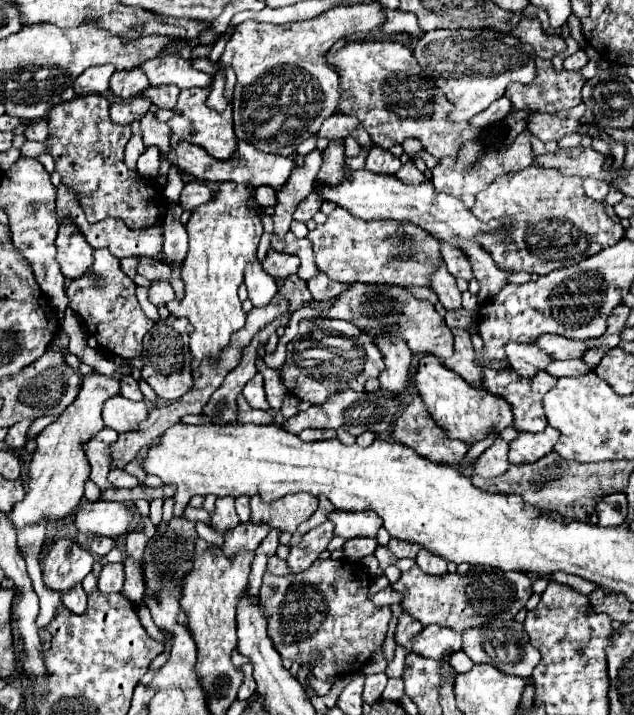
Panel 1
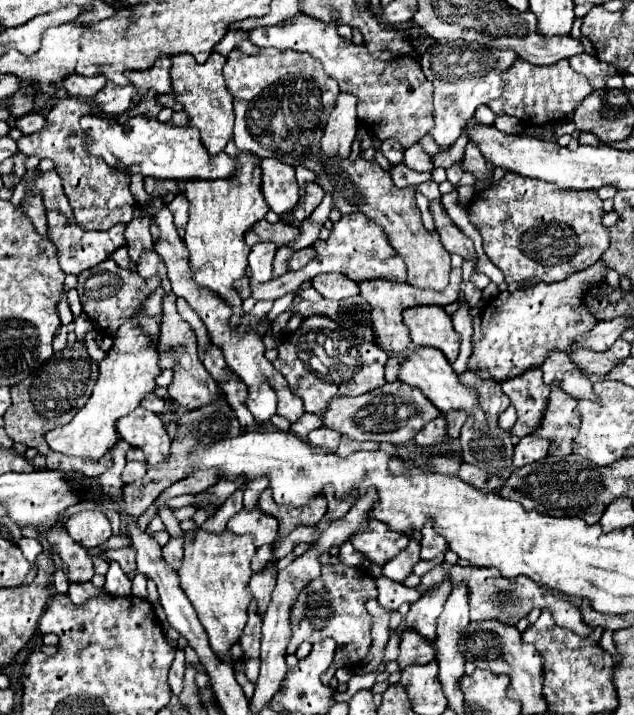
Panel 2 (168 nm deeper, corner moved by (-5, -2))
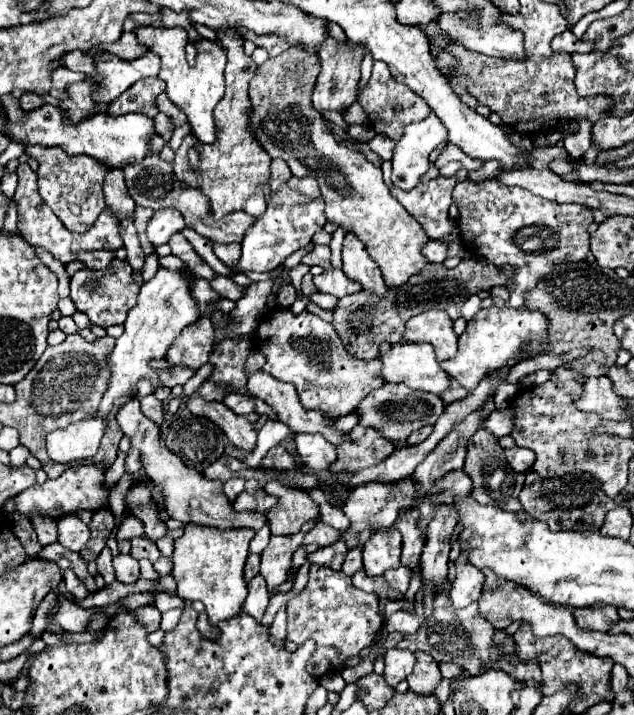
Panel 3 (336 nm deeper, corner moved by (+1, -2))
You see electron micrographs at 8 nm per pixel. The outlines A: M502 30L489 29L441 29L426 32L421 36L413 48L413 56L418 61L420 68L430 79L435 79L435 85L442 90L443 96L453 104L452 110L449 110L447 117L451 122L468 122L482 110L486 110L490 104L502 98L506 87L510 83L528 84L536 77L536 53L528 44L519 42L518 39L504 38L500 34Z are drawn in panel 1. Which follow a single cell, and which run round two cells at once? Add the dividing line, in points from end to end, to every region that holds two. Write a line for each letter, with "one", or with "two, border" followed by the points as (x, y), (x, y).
A: one

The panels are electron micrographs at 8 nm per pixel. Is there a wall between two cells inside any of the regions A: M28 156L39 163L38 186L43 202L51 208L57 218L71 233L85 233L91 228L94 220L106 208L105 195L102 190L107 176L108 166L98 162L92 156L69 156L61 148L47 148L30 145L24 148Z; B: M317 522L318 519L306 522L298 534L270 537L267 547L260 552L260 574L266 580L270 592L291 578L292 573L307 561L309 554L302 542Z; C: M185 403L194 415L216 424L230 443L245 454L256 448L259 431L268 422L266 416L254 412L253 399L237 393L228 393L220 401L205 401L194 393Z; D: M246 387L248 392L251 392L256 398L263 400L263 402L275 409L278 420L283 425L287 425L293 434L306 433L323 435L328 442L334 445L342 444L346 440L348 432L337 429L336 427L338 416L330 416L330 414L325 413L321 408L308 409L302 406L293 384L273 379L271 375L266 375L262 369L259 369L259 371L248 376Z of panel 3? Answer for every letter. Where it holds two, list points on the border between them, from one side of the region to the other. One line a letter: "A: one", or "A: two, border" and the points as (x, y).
A: one
B: two, border (302, 545), (291, 556), (290, 566), (286, 573), (288, 577)
C: two, border (221, 400), (237, 414), (253, 411)
D: one

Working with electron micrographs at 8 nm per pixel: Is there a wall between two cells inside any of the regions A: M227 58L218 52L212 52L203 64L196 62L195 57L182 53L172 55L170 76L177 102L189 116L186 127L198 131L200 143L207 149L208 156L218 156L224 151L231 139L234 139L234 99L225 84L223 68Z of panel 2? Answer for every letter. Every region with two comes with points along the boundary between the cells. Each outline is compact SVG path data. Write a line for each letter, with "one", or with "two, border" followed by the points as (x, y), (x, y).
A: one

